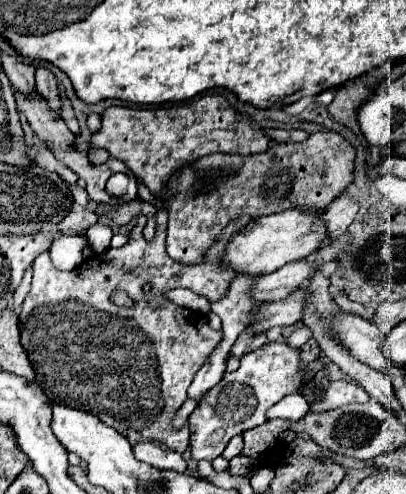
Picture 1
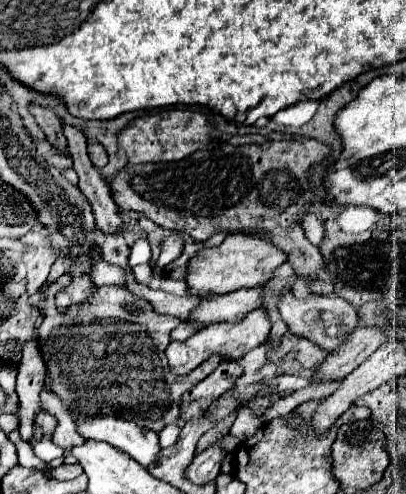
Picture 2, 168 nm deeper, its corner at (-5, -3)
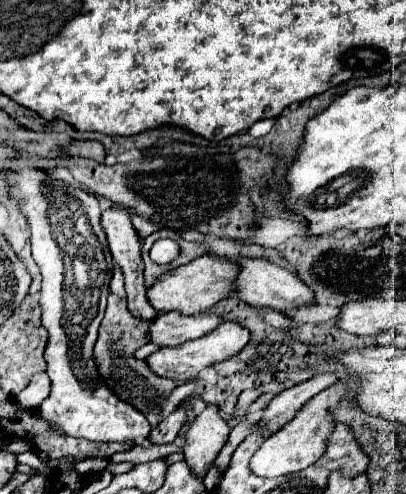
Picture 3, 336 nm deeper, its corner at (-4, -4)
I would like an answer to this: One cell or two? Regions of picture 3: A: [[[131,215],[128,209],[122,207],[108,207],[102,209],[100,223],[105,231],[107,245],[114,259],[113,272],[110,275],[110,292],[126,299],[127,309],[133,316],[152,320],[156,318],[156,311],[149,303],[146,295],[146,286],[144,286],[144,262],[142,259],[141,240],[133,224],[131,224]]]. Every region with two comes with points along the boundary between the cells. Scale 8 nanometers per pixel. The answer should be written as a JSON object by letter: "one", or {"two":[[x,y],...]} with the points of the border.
{"A":{"two":[[114,263],[116,262],[119,265],[122,272],[126,298]]}}

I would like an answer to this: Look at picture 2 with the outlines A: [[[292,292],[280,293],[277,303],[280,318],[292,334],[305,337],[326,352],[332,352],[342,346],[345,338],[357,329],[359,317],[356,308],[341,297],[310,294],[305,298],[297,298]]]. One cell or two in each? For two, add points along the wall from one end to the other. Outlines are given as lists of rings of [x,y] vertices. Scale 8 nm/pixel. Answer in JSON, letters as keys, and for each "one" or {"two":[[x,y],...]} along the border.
{"A":"one"}

